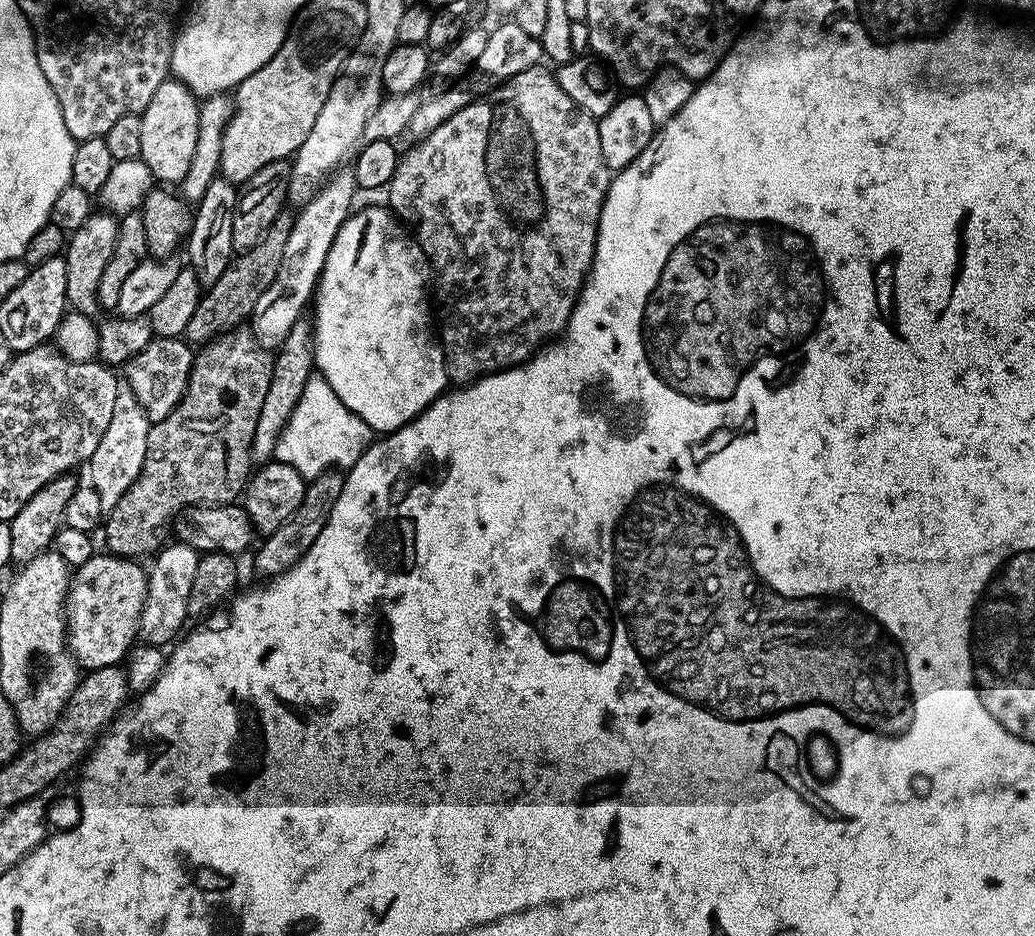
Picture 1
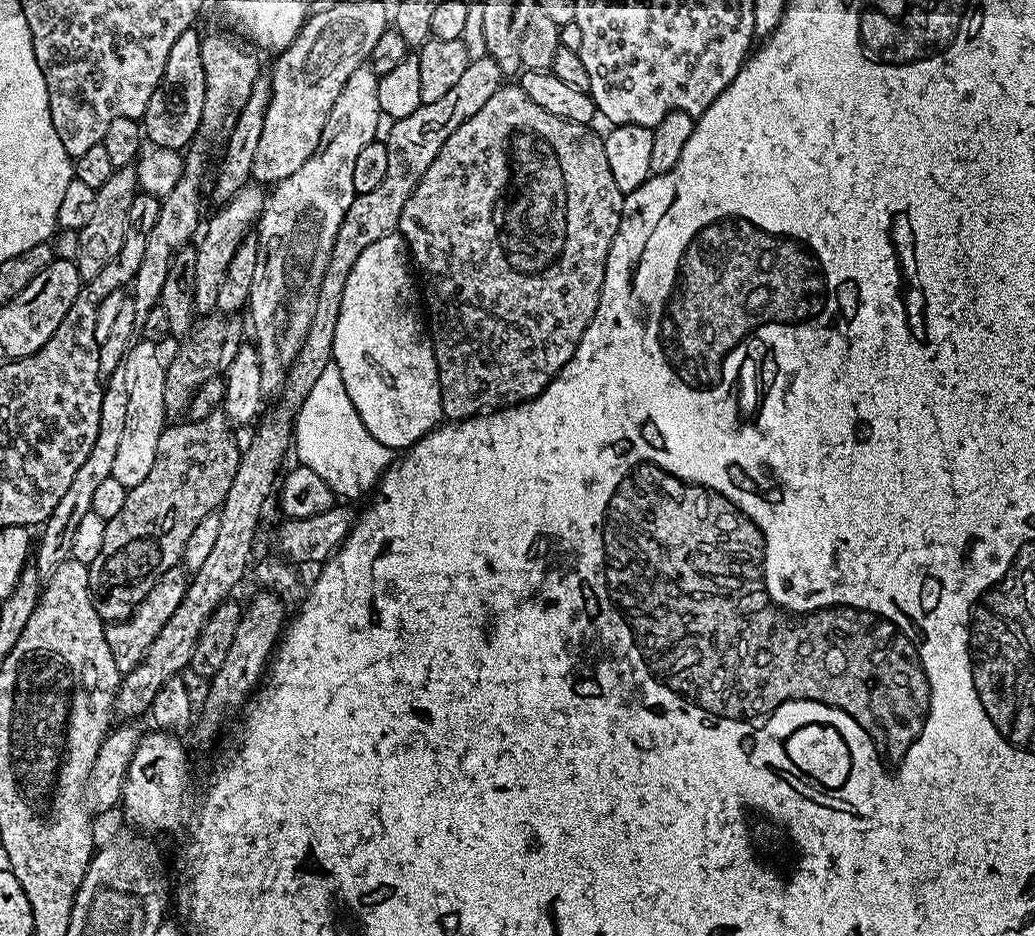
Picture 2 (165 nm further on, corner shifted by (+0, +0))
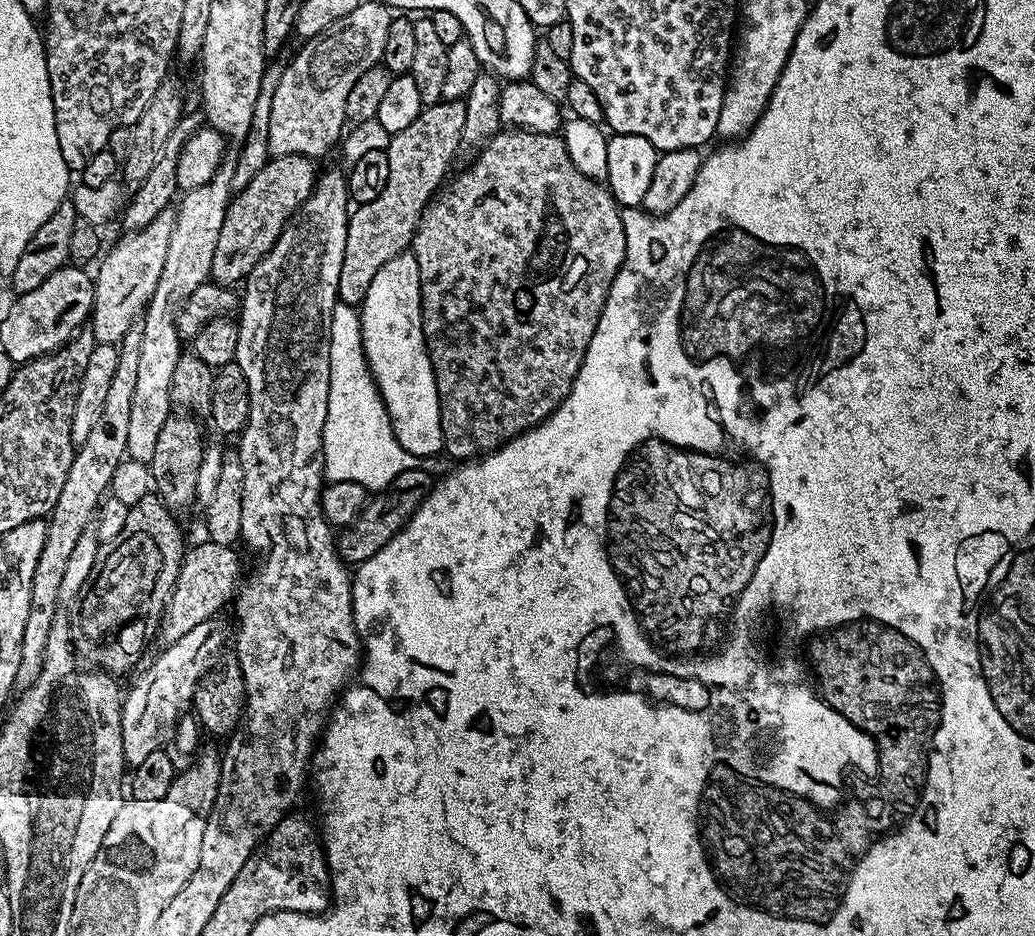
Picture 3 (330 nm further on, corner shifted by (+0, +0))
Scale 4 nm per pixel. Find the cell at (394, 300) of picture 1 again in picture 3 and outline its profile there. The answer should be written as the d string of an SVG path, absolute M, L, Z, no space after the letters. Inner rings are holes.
M405 250L394 258L390 258L390 262L386 262L386 266L382 266L378 274L374 274L374 282L370 282L370 290L366 290L366 298L364 303L359 305L358 311L366 362L372 372L376 388L381 398L384 399L384 405L394 430L394 438L398 438L402 450L414 454L417 458L441 455L444 452L444 435L440 421L438 386L434 382L434 370L422 330L420 271L416 255L412 251Z

